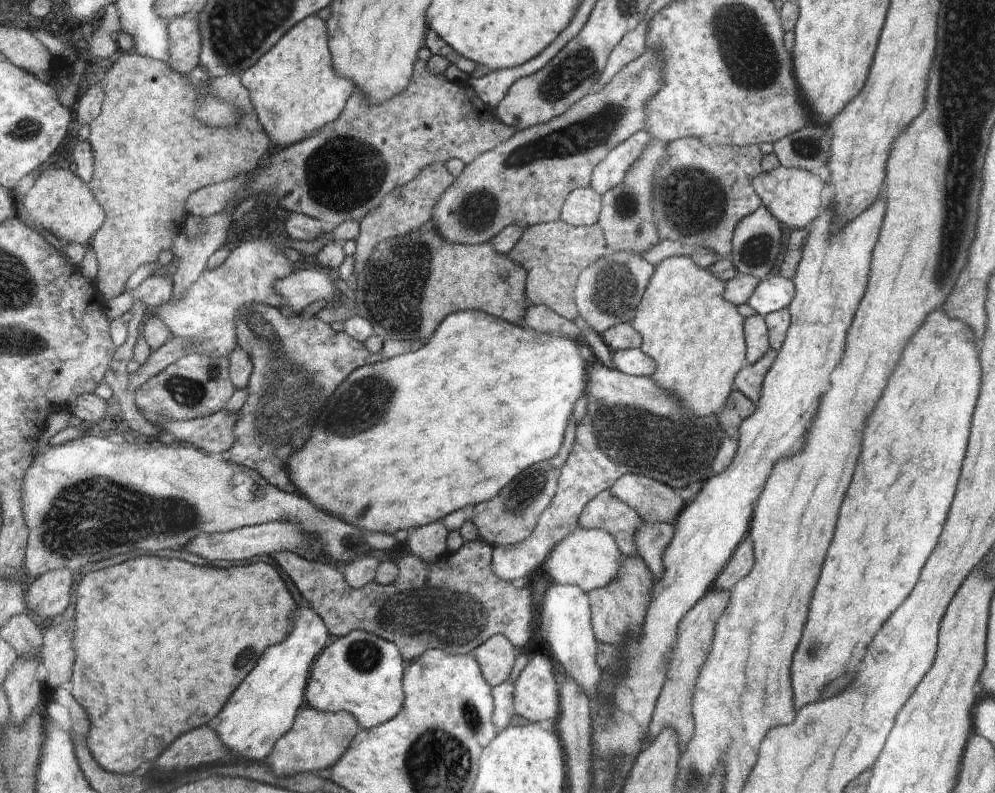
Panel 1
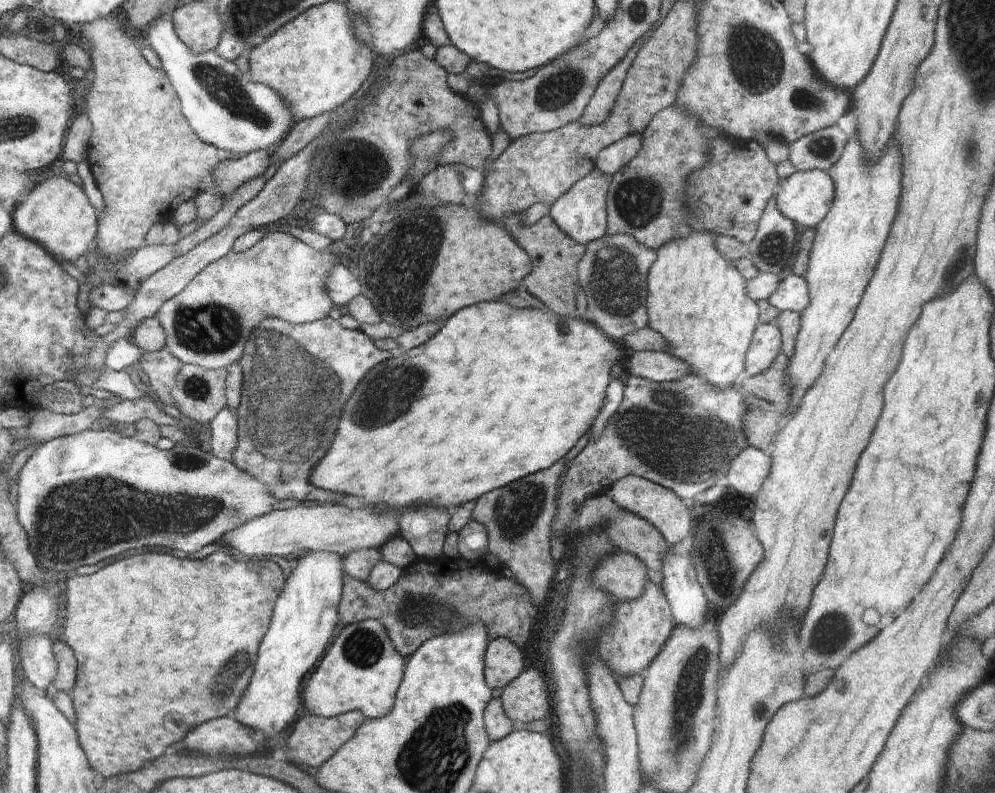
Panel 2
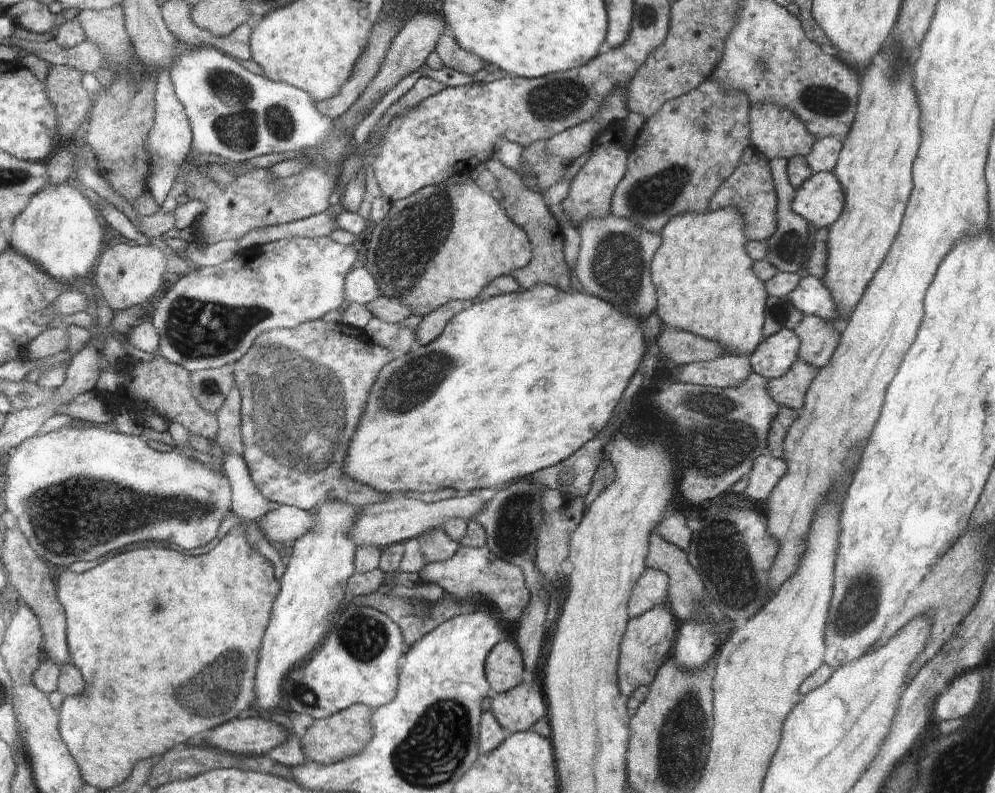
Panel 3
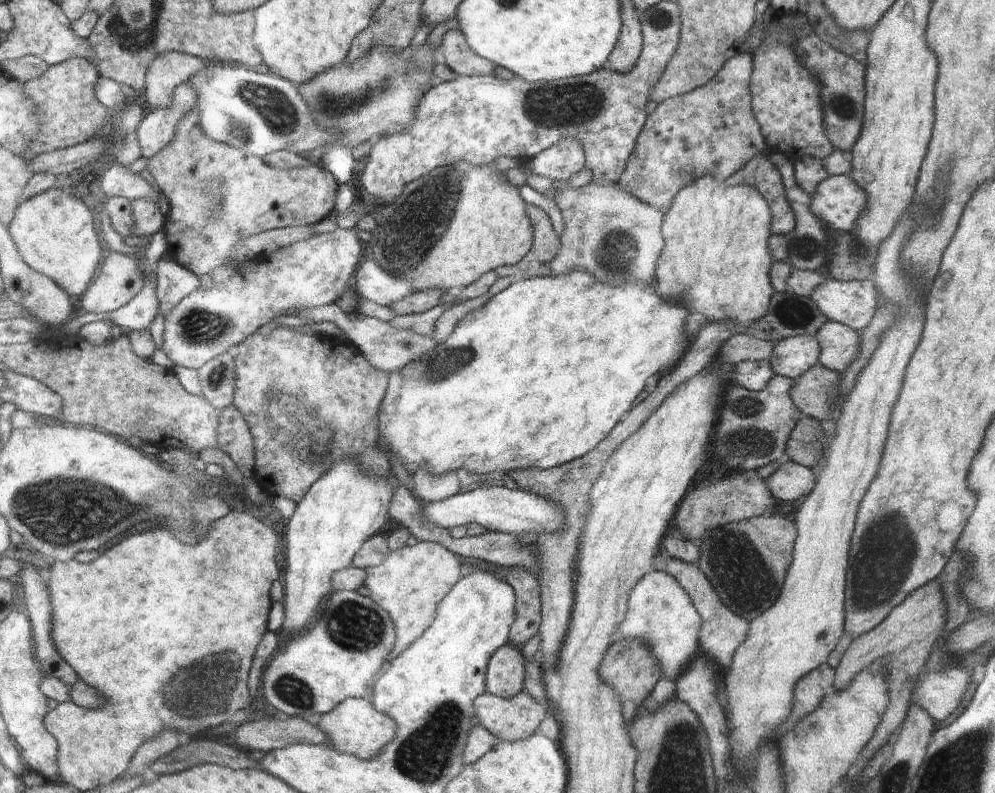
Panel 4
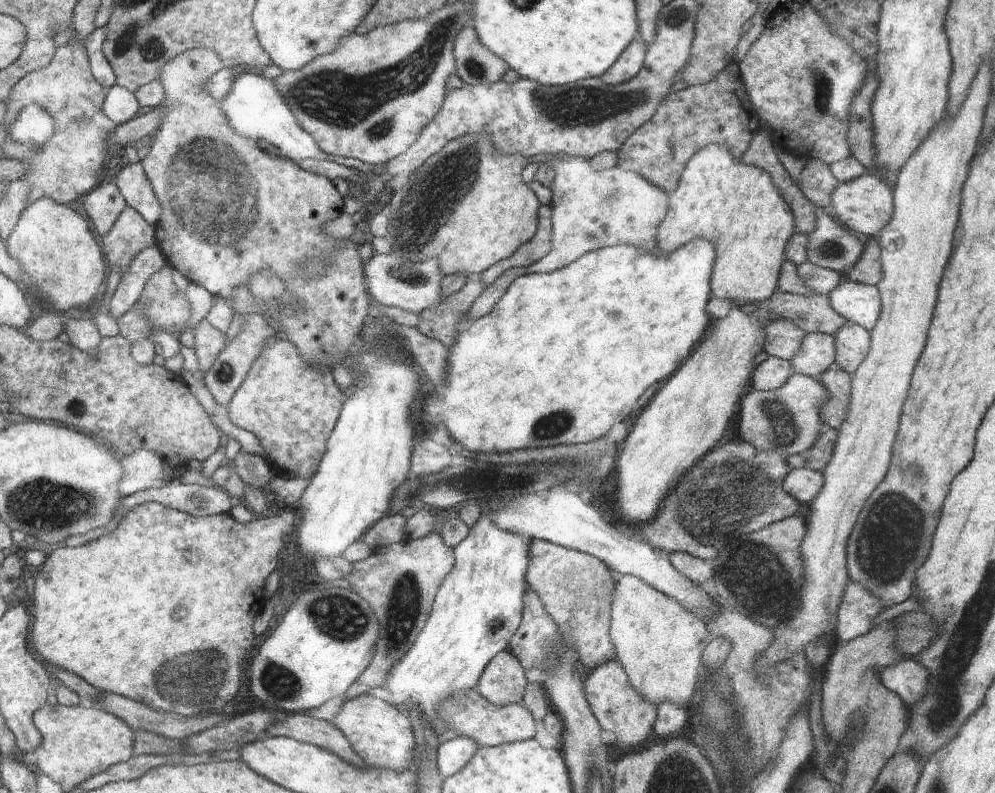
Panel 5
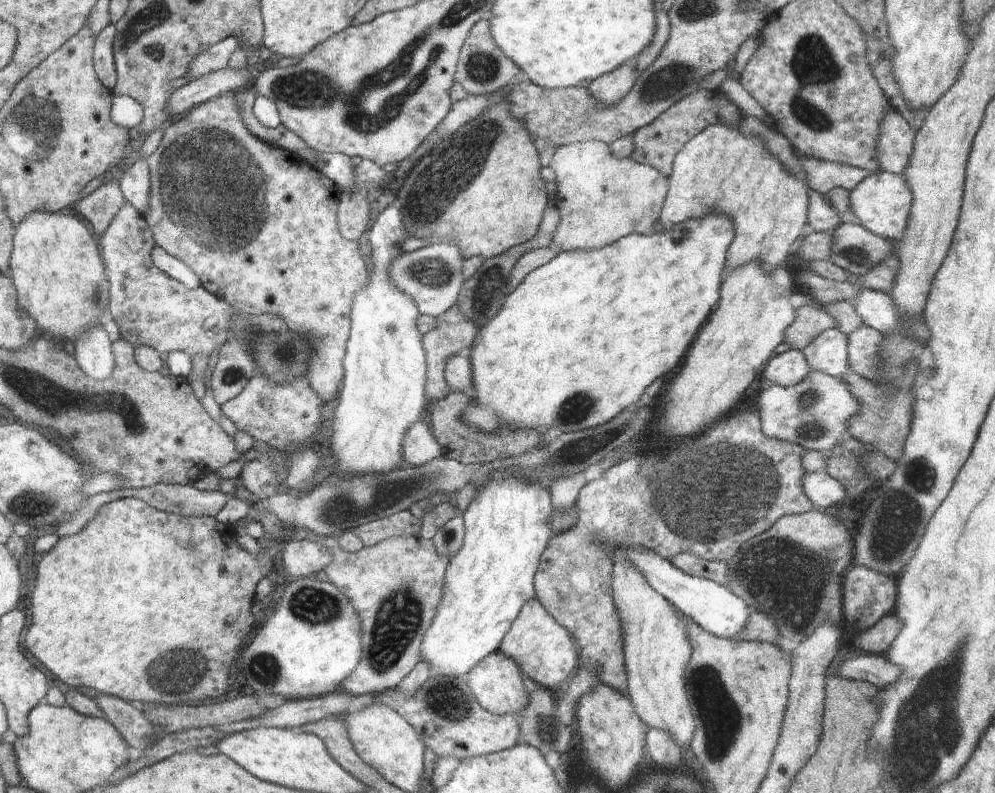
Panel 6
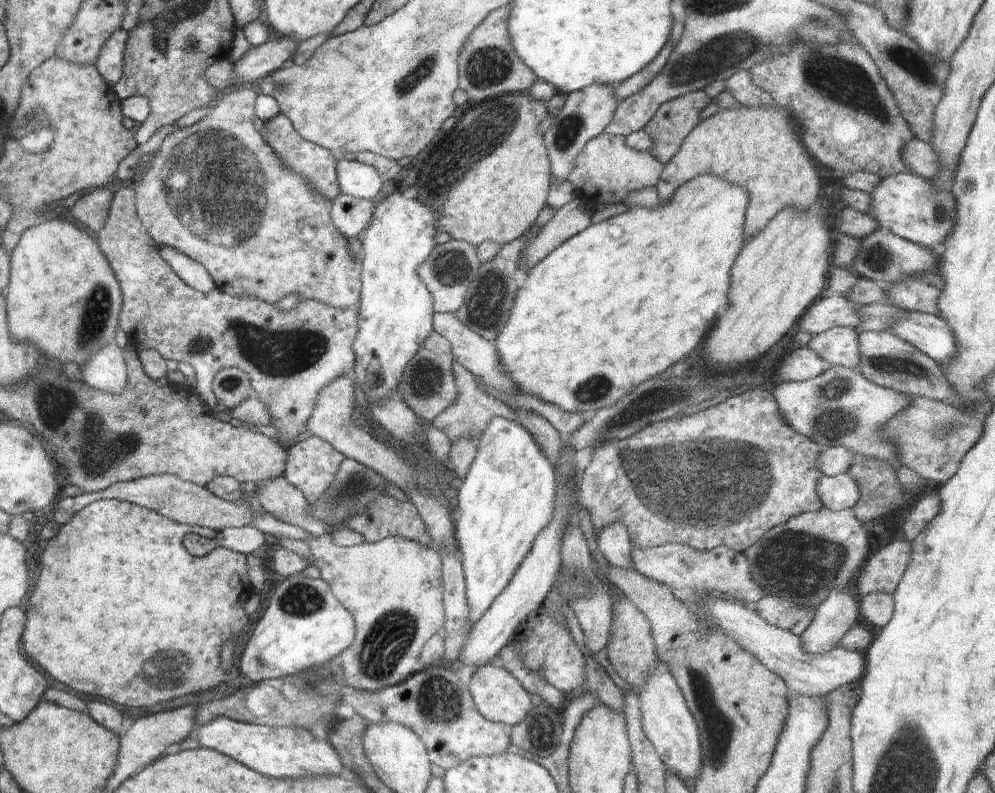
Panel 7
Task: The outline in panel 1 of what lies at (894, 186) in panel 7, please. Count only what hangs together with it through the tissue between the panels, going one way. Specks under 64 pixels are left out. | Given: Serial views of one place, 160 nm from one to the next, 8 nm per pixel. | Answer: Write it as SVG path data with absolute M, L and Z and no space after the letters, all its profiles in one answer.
M782 165L774 167L768 172L762 172L752 182L754 192L760 197L764 205L784 226L804 229L815 218L822 204L822 191L826 183L814 173L799 169L786 168Z

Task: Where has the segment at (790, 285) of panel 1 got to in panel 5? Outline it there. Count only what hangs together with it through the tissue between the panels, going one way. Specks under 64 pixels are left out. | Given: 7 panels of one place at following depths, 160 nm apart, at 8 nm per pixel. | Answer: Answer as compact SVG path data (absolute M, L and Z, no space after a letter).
M844 277L828 299L840 316L865 330L872 331L880 318L881 297L876 285L856 283Z

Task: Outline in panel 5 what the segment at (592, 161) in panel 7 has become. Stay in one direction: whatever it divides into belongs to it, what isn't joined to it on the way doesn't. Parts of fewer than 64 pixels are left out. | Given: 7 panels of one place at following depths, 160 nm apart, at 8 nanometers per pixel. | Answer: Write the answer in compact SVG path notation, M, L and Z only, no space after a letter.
M556 153L537 154L528 158L528 163L532 162L546 162L554 170L550 204L553 213L552 249L528 267L527 274L554 272L590 252L618 244L634 244L646 252L654 252L658 247L658 226L666 217L669 200L662 188L654 186L638 172L620 166L594 170L590 159L582 156L558 158Z

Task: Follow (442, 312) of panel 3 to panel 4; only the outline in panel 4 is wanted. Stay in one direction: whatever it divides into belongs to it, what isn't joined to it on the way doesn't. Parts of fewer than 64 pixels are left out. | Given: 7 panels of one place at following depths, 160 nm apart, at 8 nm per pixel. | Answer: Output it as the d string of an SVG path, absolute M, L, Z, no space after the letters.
M487 294L475 299L464 299L462 302L454 303L448 307L436 320L433 335L431 336L437 344L443 343L454 330L456 323L465 315L483 306L488 300Z

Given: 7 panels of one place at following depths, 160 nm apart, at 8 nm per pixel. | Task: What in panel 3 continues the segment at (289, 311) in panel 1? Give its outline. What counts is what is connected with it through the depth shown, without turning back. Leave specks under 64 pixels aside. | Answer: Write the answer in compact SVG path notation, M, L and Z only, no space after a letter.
M354 268L346 276L345 282L346 301L358 302L358 304L370 304L374 298L381 296L378 282L366 268Z

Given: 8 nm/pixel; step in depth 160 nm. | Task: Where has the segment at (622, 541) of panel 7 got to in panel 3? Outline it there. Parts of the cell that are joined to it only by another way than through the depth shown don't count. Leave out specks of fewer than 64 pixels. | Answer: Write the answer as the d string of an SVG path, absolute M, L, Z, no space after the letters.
M646 567L634 583L628 606L629 618L643 615L658 605L670 606L669 576L664 571Z

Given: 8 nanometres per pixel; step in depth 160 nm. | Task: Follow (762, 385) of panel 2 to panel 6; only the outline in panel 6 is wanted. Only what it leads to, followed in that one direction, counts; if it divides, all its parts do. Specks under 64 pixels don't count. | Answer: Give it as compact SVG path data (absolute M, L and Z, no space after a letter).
M851 370L843 377L844 382L848 384L850 392L854 394L854 398L862 404L858 416L852 416L852 420L848 420L848 436L856 438L862 444L872 447L876 451L882 452L887 458L893 462L898 462L898 458L902 456L904 442L910 434L910 422L912 422L912 408L914 408L914 396L905 391L896 392L896 394L886 394L882 392L882 388L878 384L862 378Z

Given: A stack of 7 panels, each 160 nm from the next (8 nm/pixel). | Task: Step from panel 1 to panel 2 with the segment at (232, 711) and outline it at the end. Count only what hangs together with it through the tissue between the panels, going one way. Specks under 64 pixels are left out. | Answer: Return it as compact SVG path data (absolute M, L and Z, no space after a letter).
M314 551L298 558L298 566L292 571L290 578L286 579L285 588L275 604L274 618L272 618L274 624L270 624L270 634L259 648L256 670L240 704L235 708L236 718L243 725L261 733L266 739L280 734L294 720L294 714L300 708L300 684L308 674L308 670L312 670L312 666L316 666L318 660L323 658L322 654L326 652L332 632L336 624L339 624L336 606L340 606L341 594L344 590L344 574L343 557L324 551Z

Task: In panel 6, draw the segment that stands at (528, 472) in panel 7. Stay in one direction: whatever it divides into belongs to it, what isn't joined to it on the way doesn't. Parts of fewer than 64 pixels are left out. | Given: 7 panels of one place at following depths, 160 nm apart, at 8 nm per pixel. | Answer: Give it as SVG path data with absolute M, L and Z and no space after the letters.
M500 476L486 488L475 489L476 498L462 516L462 547L449 560L446 596L442 596L438 620L434 620L434 628L426 632L426 644L422 644L421 660L428 662L429 666L436 666L443 676L463 678L486 656L500 650L502 640L508 635L521 609L530 600L537 598L536 578L541 566L541 556L554 536L550 528L553 502L547 485L528 482L518 476Z

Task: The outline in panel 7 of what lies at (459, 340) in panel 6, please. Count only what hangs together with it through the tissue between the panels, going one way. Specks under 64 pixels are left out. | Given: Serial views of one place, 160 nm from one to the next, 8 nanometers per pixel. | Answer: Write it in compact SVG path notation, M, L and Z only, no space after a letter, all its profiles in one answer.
M434 331L425 341L415 358L407 365L399 385L400 399L403 400L425 424L432 423L457 399L458 388L454 373L454 352L446 337Z

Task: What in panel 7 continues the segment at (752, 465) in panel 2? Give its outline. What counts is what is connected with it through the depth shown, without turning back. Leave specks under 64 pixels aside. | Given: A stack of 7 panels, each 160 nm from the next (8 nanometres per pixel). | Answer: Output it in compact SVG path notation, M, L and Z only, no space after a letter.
M847 472L836 476L820 475L816 490L823 506L833 511L851 509L858 502L858 485Z

